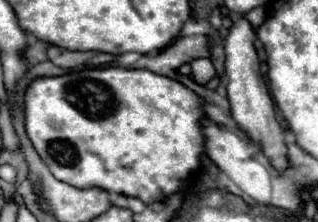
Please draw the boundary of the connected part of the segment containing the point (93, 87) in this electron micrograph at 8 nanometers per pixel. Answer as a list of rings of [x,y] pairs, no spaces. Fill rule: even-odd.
[[[86,68],[56,78],[38,78],[30,84],[24,98],[26,134],[50,172],[76,188],[104,188],[124,196],[140,198],[154,204],[183,190],[183,180],[196,174],[202,164],[204,136],[200,136],[200,120],[204,120],[204,100],[184,84],[154,74],[150,70]]]

